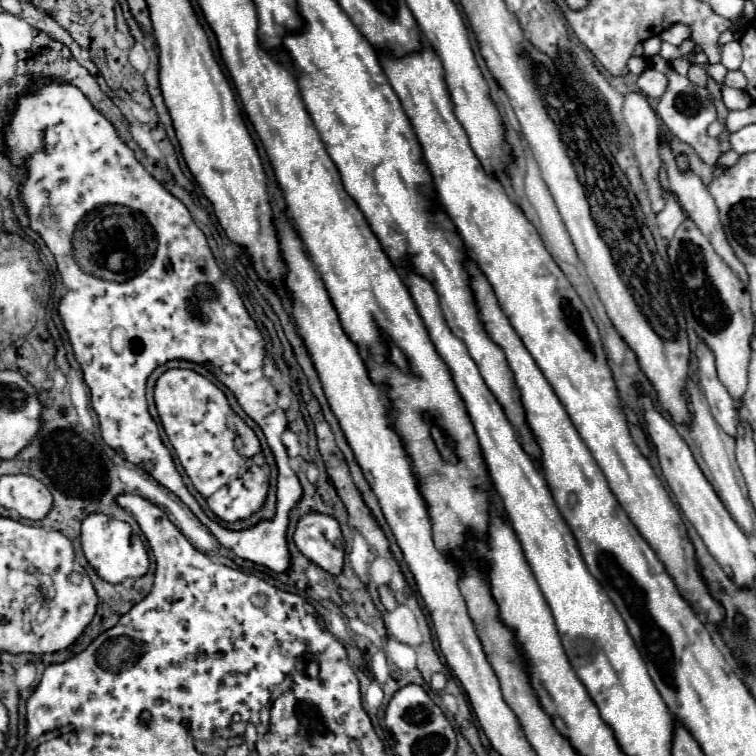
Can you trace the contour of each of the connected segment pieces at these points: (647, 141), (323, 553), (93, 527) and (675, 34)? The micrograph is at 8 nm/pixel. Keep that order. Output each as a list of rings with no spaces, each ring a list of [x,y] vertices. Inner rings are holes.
[[[628,93],[624,99],[624,121],[630,127],[632,139],[634,139],[634,153],[636,153],[636,161],[640,165],[640,173],[642,179],[648,187],[650,193],[650,201],[652,201],[652,209],[658,213],[664,209],[666,205],[666,191],[662,189],[660,181],[658,181],[658,169],[660,169],[660,155],[658,155],[658,133],[660,133],[660,121],[658,115],[652,107],[652,103],[648,101],[648,97],[644,93]]]
[[[322,513],[304,515],[294,533],[298,549],[330,575],[340,575],[344,567],[346,541],[334,517]]]
[[[92,513],[82,523],[82,549],[88,563],[94,571],[108,583],[122,583],[124,579],[132,577],[138,579],[148,571],[148,553],[142,539],[132,531],[132,527],[124,521],[112,519],[104,513]]]
[[[676,23],[676,25],[672,25],[672,27],[668,27],[662,35],[660,35],[660,39],[662,41],[668,41],[668,43],[672,43],[672,45],[680,45],[684,39],[688,39],[690,37],[690,31],[688,31],[688,25],[684,25],[684,23]]]

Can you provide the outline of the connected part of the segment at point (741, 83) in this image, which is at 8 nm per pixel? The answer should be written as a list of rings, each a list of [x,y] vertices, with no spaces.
[[[728,71],[724,85],[728,85],[728,87],[737,89],[745,89],[747,80],[744,79],[744,73],[742,73],[742,71]]]

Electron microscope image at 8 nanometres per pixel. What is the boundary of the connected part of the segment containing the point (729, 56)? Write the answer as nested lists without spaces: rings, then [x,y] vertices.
[[[730,41],[720,47],[722,49],[722,65],[726,69],[738,69],[742,63],[742,49],[738,41]]]

